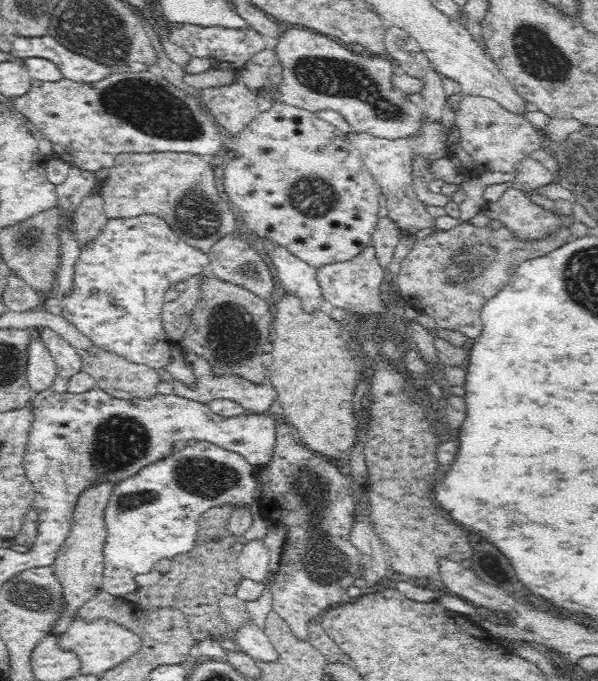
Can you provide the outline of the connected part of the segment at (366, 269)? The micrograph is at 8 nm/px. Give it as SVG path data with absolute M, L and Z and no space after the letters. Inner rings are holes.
M372 246L364 248L360 254L356 255L356 258L351 258L346 262L321 265L317 269L317 281L323 298L350 314L367 314L371 316L371 314L379 315L385 311L380 293L385 288L388 275L379 263L375 248Z

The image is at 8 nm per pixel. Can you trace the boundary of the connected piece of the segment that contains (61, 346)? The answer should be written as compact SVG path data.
M40 326L35 329L35 332L51 353L56 365L56 378L50 389L58 392L58 394L66 393L68 390L66 380L72 374L81 371L80 356L73 346L61 337L60 333L54 332L49 326Z

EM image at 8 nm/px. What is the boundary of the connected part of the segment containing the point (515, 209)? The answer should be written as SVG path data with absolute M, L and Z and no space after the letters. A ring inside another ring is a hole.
M513 186L506 188L496 202L486 202L484 210L490 220L500 221L523 238L541 238L562 223L558 215L539 208Z

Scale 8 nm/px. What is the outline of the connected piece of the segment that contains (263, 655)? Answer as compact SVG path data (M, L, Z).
M252 622L242 626L236 634L232 634L234 642L240 647L240 651L253 658L256 662L274 662L278 660L278 651L265 635L263 629Z

